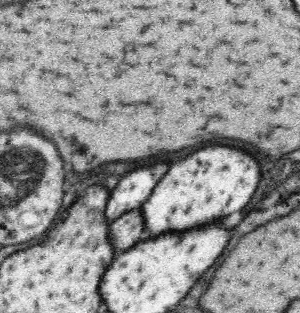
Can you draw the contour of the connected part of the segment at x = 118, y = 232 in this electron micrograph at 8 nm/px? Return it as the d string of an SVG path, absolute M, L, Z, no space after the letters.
M136 208L134 211L124 213L120 218L116 218L112 222L112 242L116 248L130 248L134 244L138 243L138 240L146 238L145 222L143 221L143 213L140 208Z

